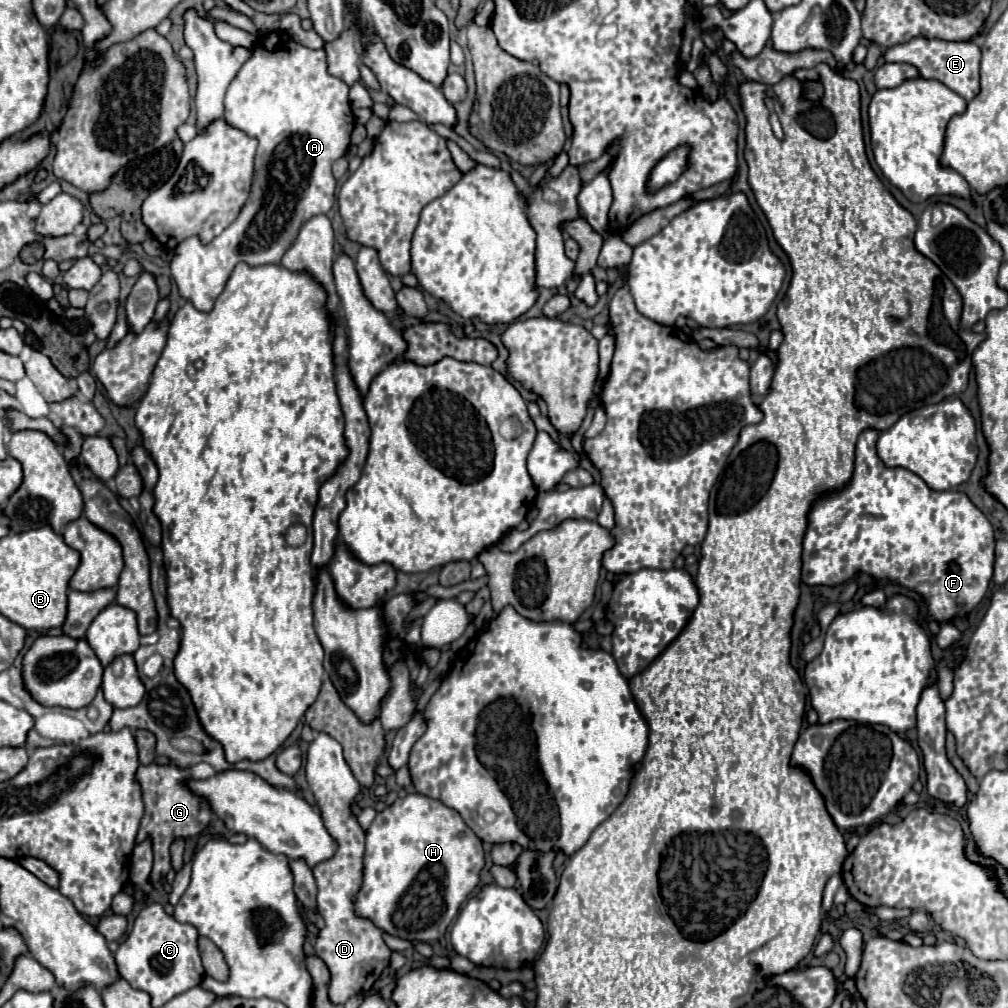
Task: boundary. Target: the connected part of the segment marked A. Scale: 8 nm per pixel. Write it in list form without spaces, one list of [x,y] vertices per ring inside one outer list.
[[[282,30],[258,40],[254,54],[242,64],[224,98],[226,122],[260,142],[252,192],[240,216],[208,246],[192,236],[176,248],[170,270],[184,300],[210,312],[238,262],[254,268],[280,264],[302,222],[332,208],[336,190],[332,162],[346,154],[354,128],[348,90],[326,70],[322,50],[300,46]]]

